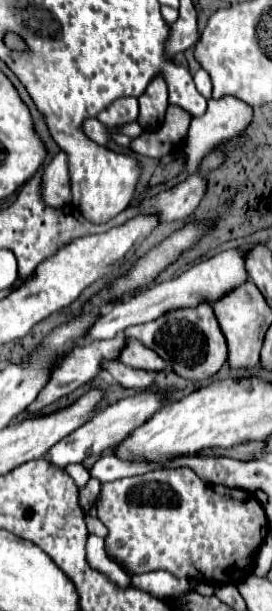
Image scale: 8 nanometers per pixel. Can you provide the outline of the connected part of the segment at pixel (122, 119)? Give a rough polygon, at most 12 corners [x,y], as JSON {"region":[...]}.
{"region":[[119,98],[97,118],[109,128],[137,120],[137,100]]}

